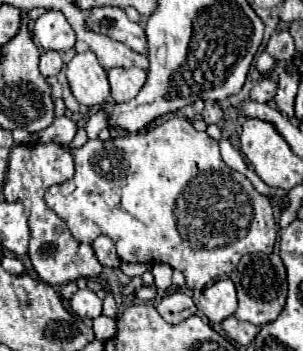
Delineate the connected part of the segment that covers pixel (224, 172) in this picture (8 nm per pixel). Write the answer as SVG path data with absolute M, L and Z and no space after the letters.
M169 118L167 122L155 126L155 128L149 128L149 130L141 130L137 134L127 134L127 136L117 136L113 140L87 140L85 146L77 148L71 152L73 154L73 160L75 160L75 176L65 182L65 184L57 184L57 186L51 186L47 192L45 192L45 202L47 206L67 224L69 232L73 234L75 240L79 242L85 242L85 244L93 244L93 240L101 234L109 236L115 246L117 246L117 254L123 262L145 262L145 264L153 264L153 262L163 262L163 264L169 264L171 268L175 270L181 270L185 280L187 280L187 288L189 290L203 290L207 288L209 284L217 282L219 278L225 278L229 276L239 260L245 256L245 254L253 254L253 252L263 252L263 254L271 254L273 252L273 244L275 244L275 236L277 236L277 224L273 220L273 206L271 206L271 200L265 198L263 194L259 194L251 182L231 170L223 160L221 160L221 154L219 154L219 146L213 138L207 136L207 132L197 132L191 124L191 120L187 118Z

